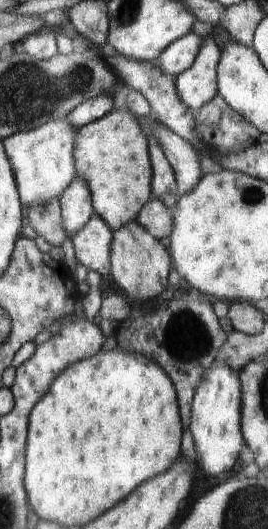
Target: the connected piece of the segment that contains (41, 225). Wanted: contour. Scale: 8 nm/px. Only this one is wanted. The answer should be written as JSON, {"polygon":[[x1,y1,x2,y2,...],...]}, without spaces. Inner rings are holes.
{"polygon":[[60,198,51,201,48,206,28,207,30,223,34,229,52,247,68,245,68,233,62,224]]}

